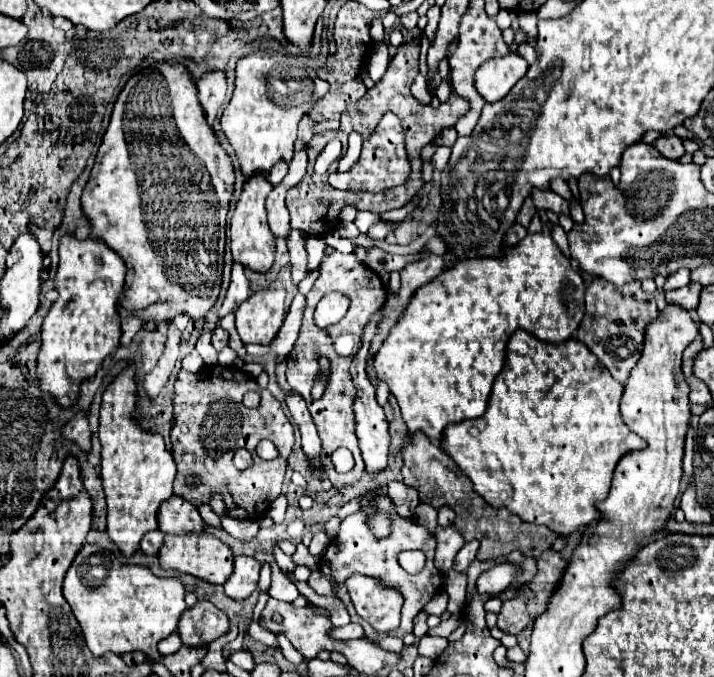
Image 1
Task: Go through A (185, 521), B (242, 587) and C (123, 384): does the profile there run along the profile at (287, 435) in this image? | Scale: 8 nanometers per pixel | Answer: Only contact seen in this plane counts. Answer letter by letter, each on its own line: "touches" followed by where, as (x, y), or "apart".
A: touches (185, 500)
B: apart
C: touches (176, 468)

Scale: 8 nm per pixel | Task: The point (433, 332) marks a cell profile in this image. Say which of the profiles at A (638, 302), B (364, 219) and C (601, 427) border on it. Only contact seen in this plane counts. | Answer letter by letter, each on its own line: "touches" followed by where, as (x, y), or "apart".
A: touches (584, 312)
B: apart
C: touches (500, 373)

